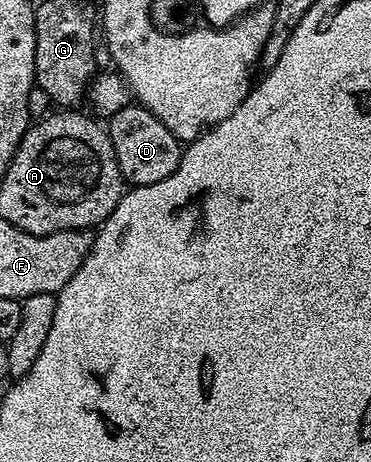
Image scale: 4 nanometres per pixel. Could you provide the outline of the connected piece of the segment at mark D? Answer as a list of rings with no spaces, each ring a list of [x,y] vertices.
[[[129,102],[128,106],[118,109],[118,113],[107,116],[106,130],[125,184],[132,187],[158,185],[158,181],[170,177],[174,169],[178,169],[182,154],[181,140],[176,139],[174,133],[170,133],[170,129],[166,129],[154,113],[150,113],[150,109],[139,103]]]

